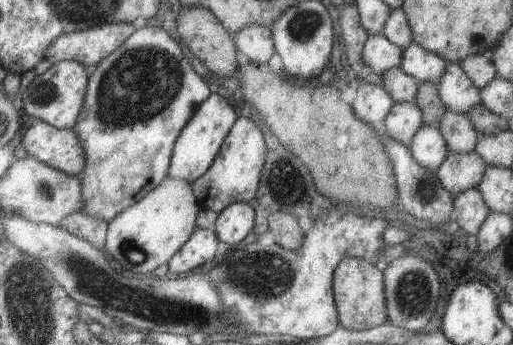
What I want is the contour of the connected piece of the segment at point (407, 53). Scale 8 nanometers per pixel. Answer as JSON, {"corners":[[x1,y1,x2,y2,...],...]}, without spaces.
{"corners":[[414,42,402,50,400,67,406,75,413,77,418,83,435,84,443,74,445,65,446,62,441,57,422,49]]}

